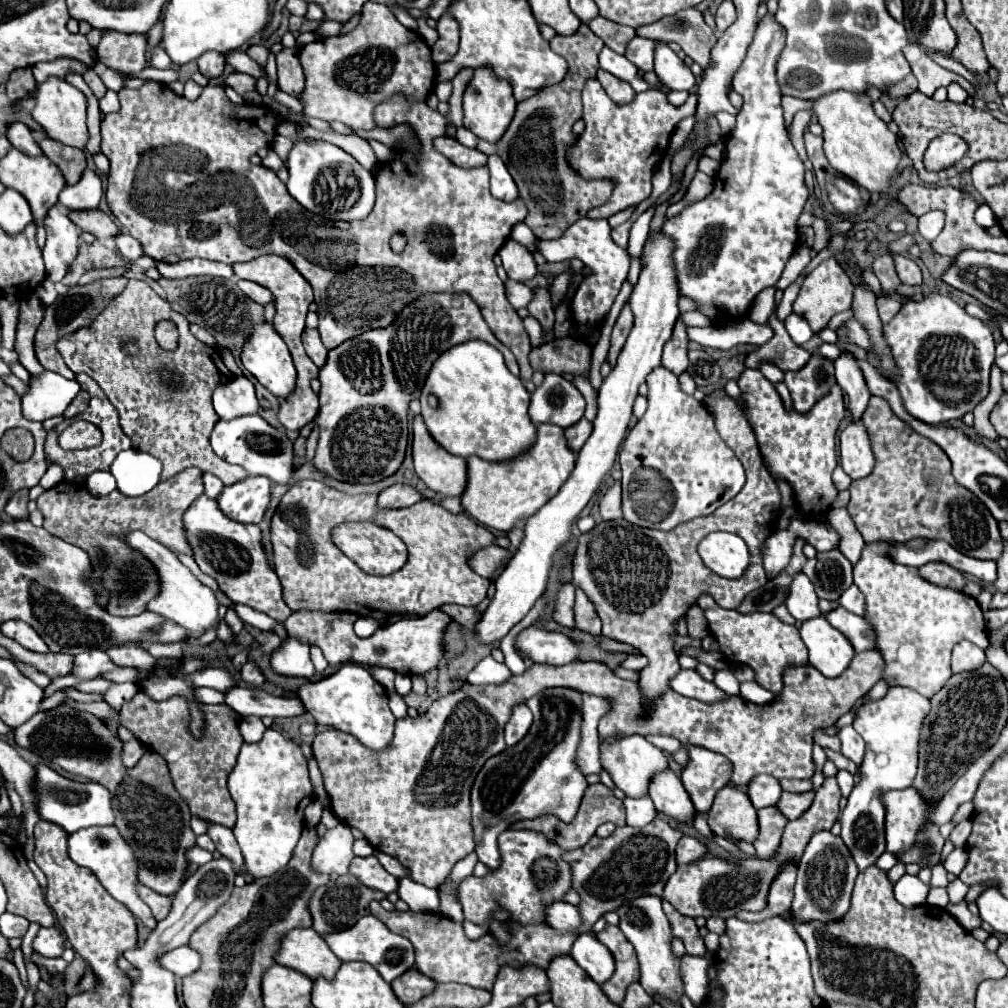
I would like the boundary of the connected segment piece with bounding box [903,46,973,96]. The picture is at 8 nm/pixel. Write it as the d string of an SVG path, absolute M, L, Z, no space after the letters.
M907 46L903 50L905 58L911 64L911 70L915 74L915 78L919 80L919 90L927 96L933 96L933 92L939 86L949 86L951 82L959 82L971 96L973 96L973 86L959 74L941 68L939 64L935 64L919 46Z

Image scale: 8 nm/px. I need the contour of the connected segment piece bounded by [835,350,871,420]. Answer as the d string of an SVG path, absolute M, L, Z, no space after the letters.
M843 350L841 356L835 360L835 376L847 396L847 408L853 414L853 420L859 420L863 410L867 408L871 392L867 390L863 372L853 352Z

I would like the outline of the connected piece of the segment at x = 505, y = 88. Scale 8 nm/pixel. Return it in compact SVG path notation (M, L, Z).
M477 68L465 90L465 96L463 96L463 112L465 112L463 126L469 128L473 134L477 134L481 140L499 142L499 138L505 134L507 126L511 124L515 106L517 106L517 102L513 98L511 86L505 80L495 78L495 74L489 68Z

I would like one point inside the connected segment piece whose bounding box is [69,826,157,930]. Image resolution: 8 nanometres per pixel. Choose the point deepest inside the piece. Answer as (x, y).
(112, 859)

